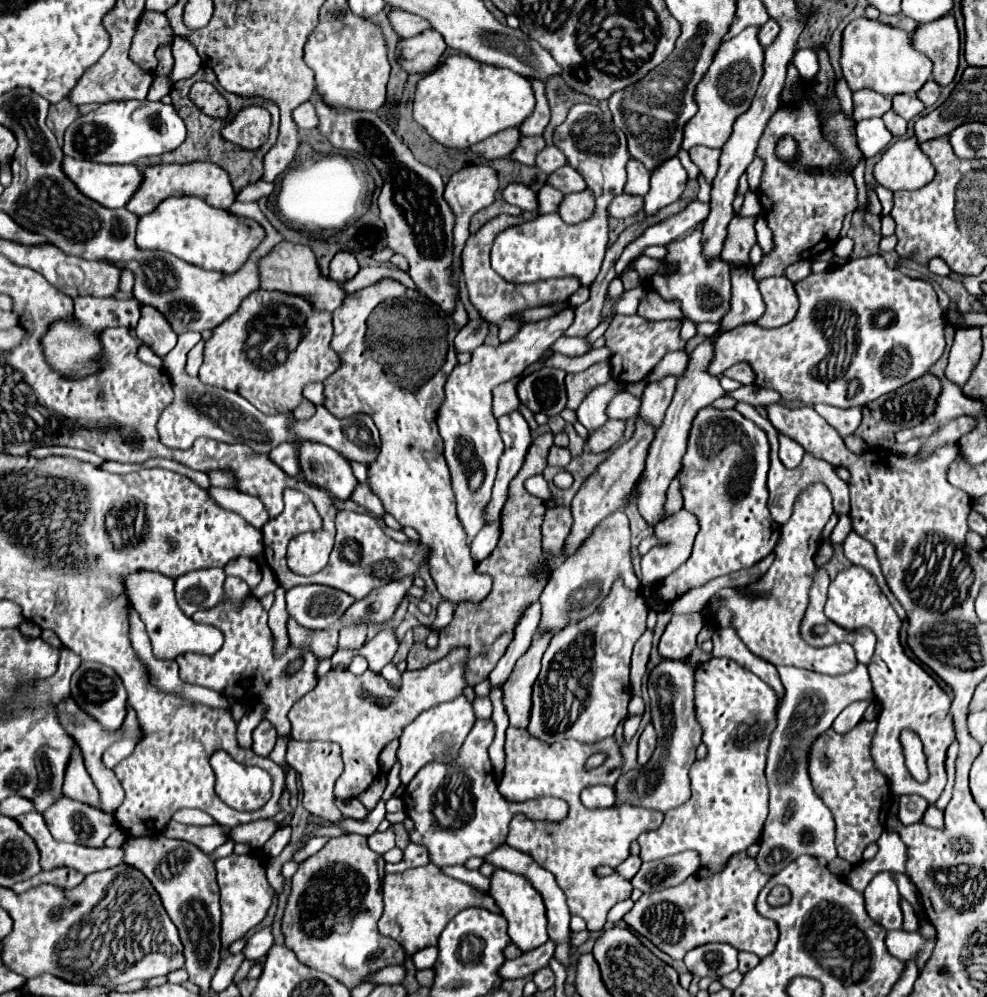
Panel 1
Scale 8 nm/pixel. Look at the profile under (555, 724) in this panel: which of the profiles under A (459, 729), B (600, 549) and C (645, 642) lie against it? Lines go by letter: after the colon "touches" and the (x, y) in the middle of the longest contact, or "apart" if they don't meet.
A: apart
B: touches (606, 596)
C: touches (630, 661)

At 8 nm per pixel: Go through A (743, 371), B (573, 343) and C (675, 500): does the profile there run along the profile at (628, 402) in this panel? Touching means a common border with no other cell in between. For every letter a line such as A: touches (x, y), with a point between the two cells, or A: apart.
A: apart
B: apart
C: apart

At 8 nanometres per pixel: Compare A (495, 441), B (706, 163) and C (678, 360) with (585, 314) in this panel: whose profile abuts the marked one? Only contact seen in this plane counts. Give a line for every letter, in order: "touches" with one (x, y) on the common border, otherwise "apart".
A: touches (571, 323)
B: apart
C: apart

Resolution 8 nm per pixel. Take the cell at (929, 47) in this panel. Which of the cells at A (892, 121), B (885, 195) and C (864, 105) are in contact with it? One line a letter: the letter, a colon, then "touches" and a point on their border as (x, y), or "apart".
A: apart
B: apart
C: apart

